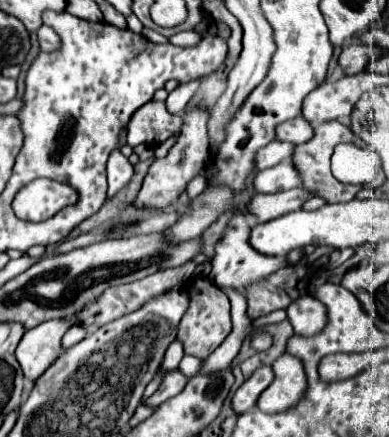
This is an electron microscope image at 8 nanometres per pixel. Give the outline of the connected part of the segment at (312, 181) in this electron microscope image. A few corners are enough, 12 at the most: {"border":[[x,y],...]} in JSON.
{"border":[[340,121],[314,125],[292,157],[304,187],[328,203],[352,201],[366,185],[334,179],[338,143],[364,147]]}

